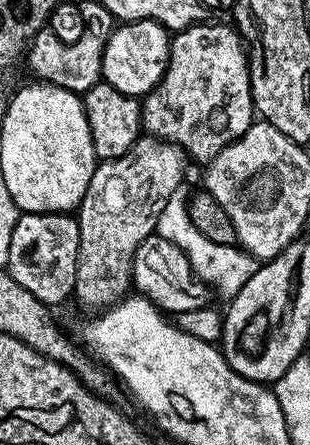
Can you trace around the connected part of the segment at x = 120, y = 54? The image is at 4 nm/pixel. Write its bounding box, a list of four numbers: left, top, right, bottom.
[102,20,172,99]

